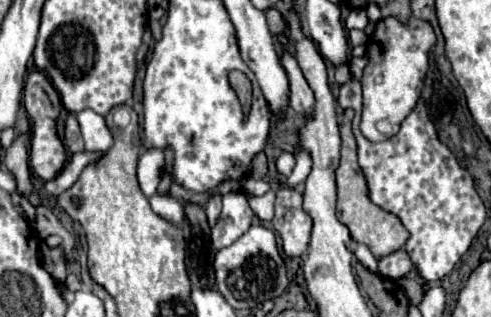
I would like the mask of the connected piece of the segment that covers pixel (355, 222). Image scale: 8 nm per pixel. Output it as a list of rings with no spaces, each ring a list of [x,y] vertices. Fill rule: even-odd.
[[[345,110],[343,126],[341,126],[341,164],[337,168],[337,192],[339,192],[337,212],[339,212],[339,220],[349,228],[351,238],[355,242],[367,244],[375,258],[383,258],[395,250],[401,250],[405,246],[405,242],[409,240],[409,232],[405,230],[405,226],[401,224],[401,220],[397,216],[393,216],[391,212],[385,212],[383,208],[379,208],[377,204],[373,204],[369,200],[367,180],[357,164],[357,144],[355,144],[355,136],[351,132],[353,114],[355,114],[353,110]]]

